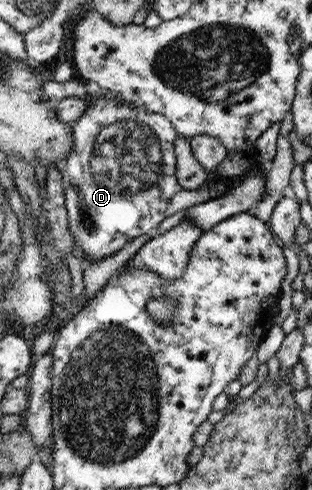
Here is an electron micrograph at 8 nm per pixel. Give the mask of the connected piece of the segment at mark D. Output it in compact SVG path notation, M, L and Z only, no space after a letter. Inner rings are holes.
M98 93L87 102L87 112L74 121L73 149L63 164L63 184L71 231L88 262L97 262L119 252L133 238L154 232L169 216L222 196L228 190L231 179L224 177L198 190L188 191L181 186L176 150L176 138L181 133L165 115L125 106L118 100L98 96Z

